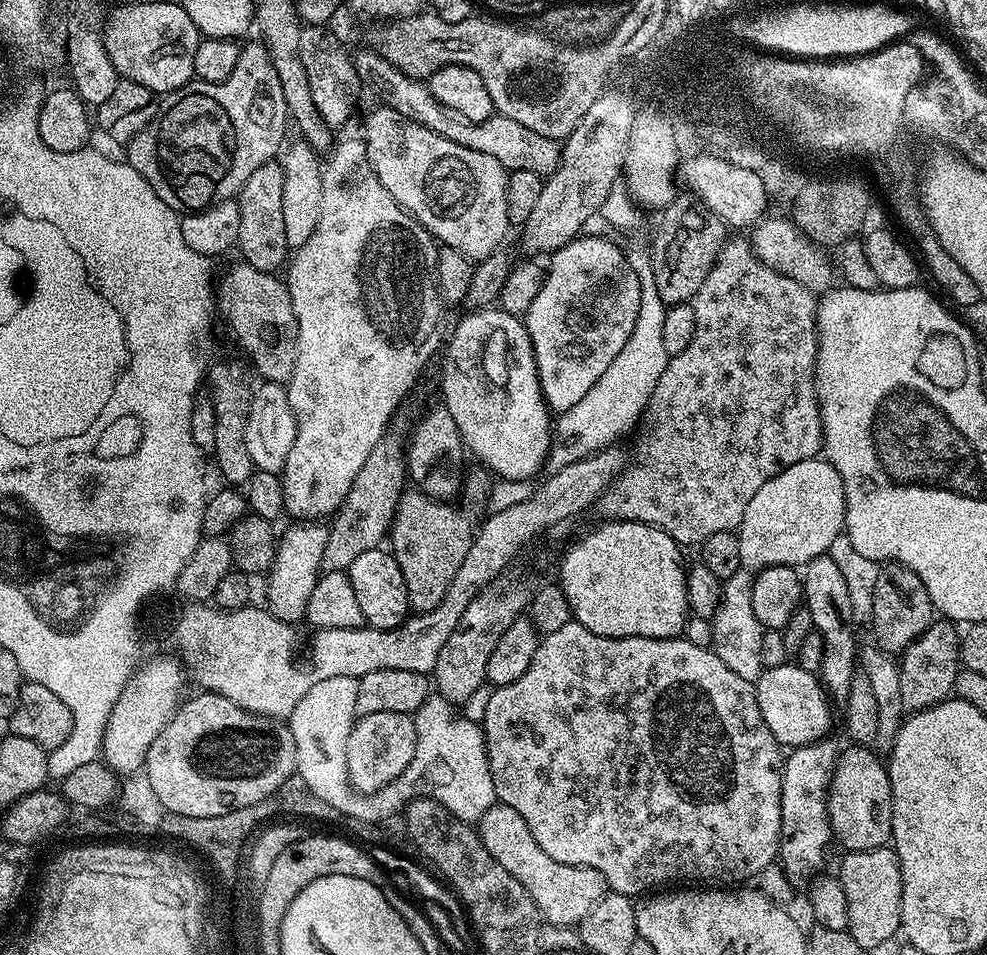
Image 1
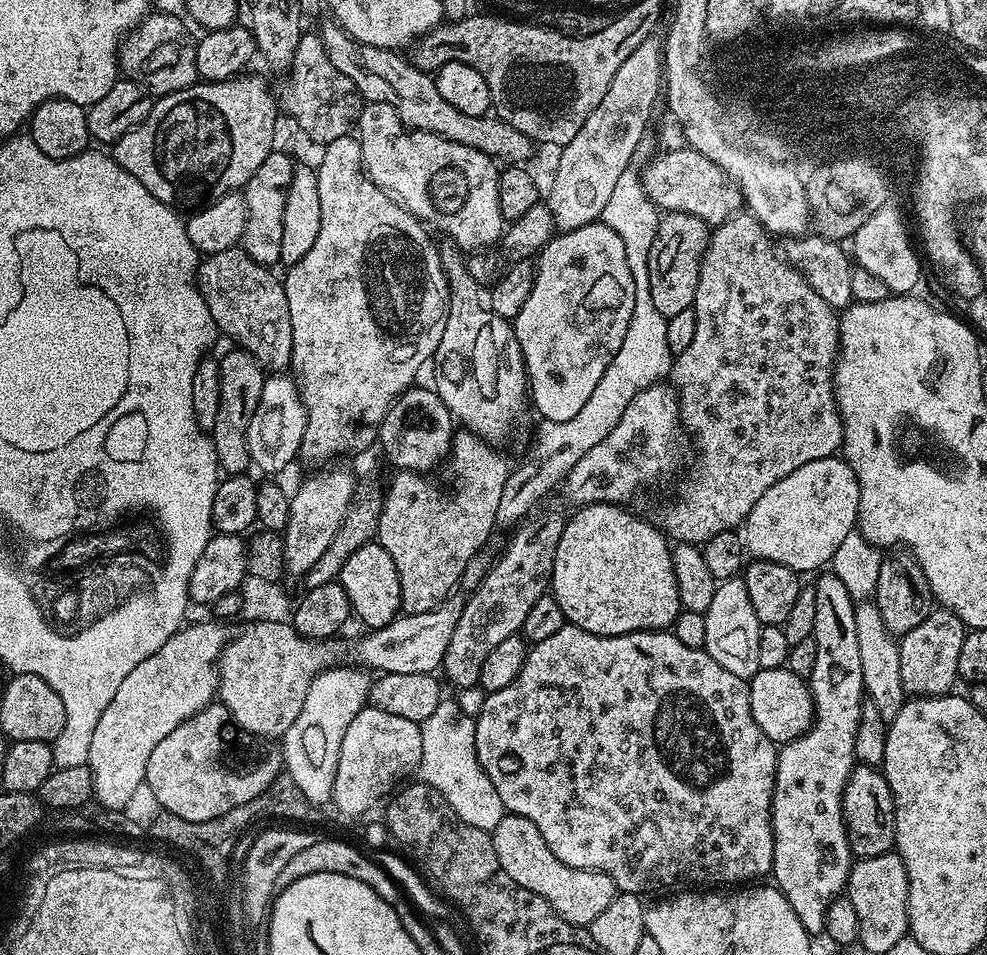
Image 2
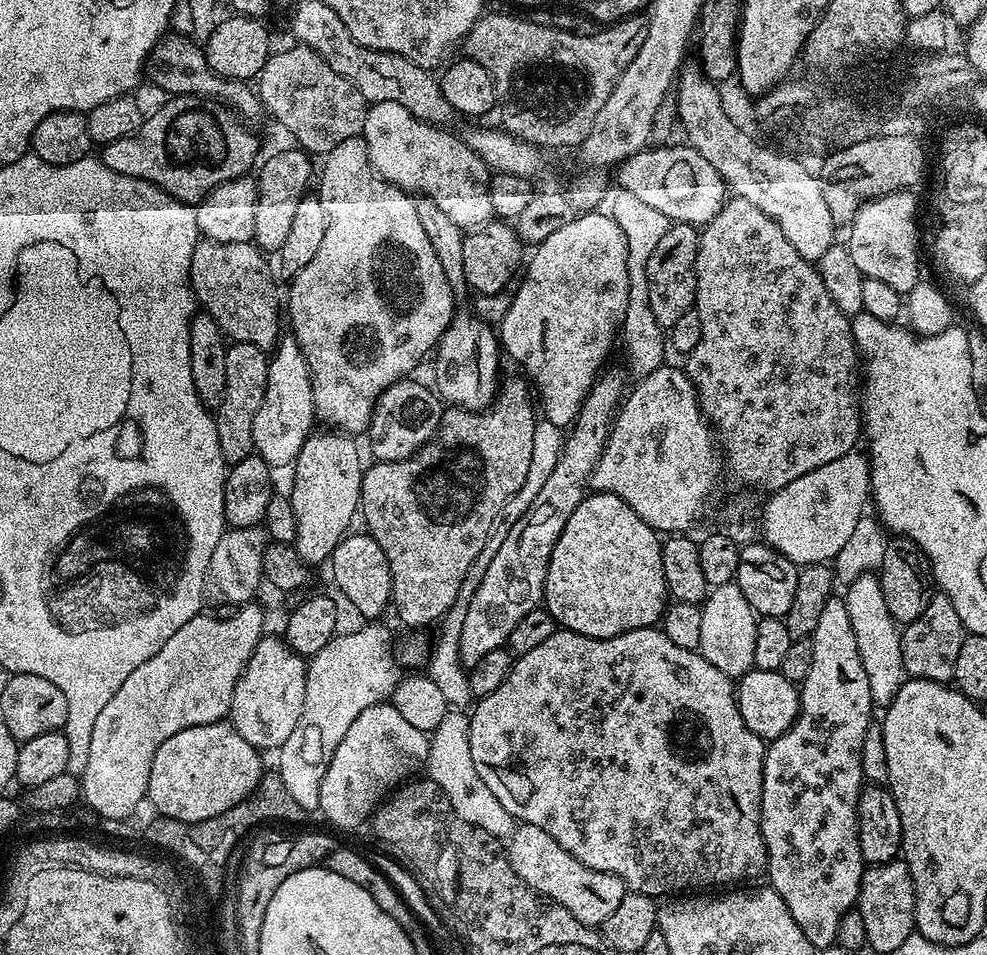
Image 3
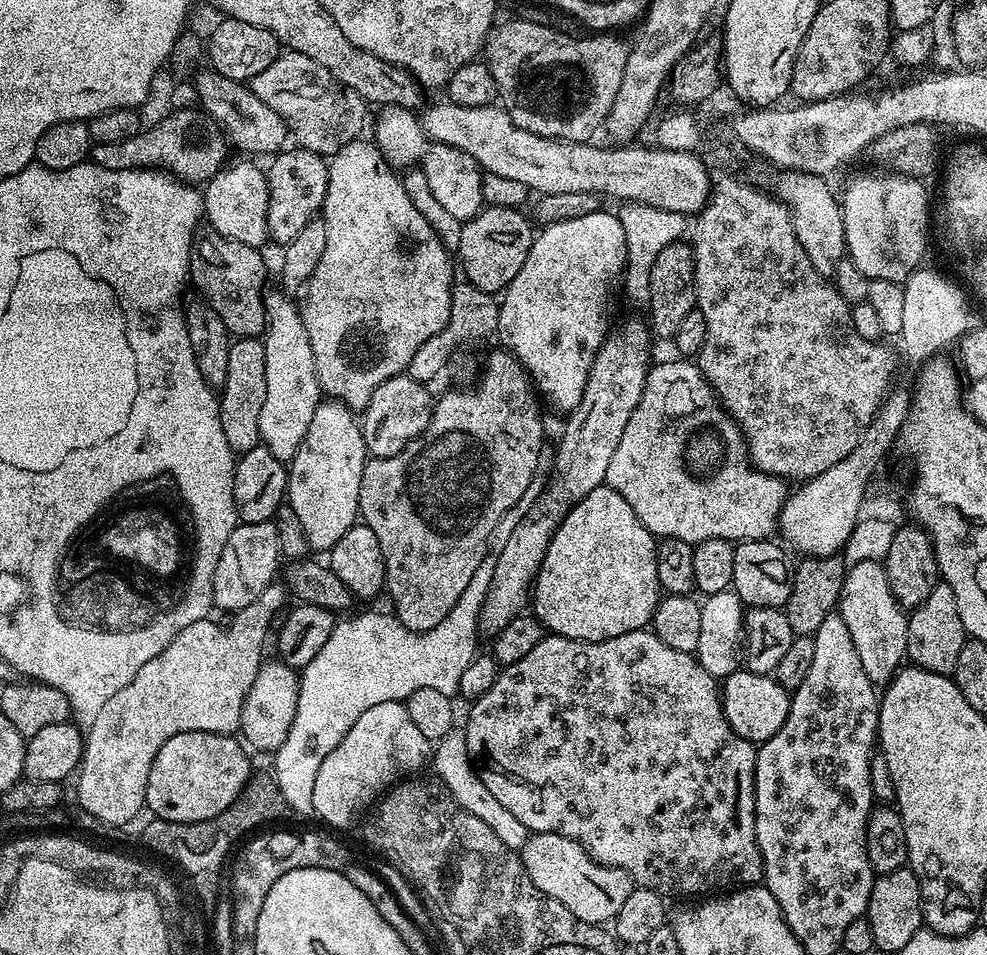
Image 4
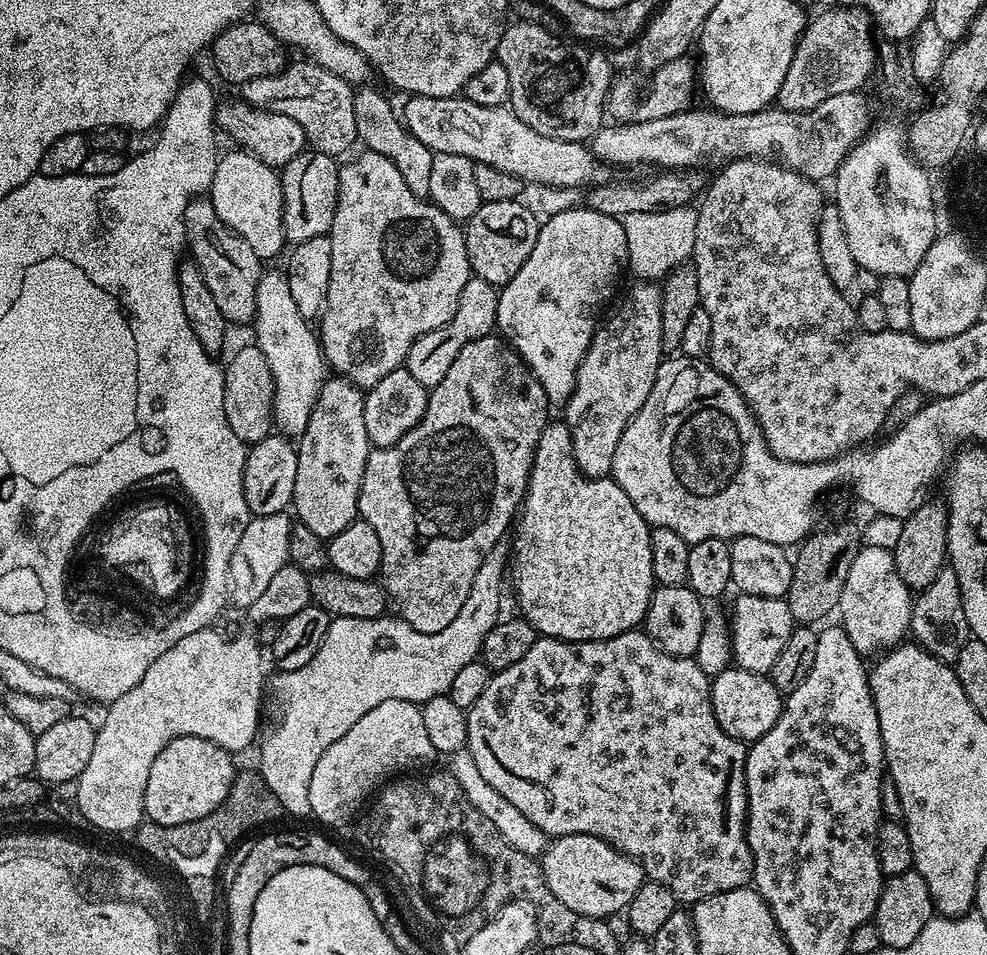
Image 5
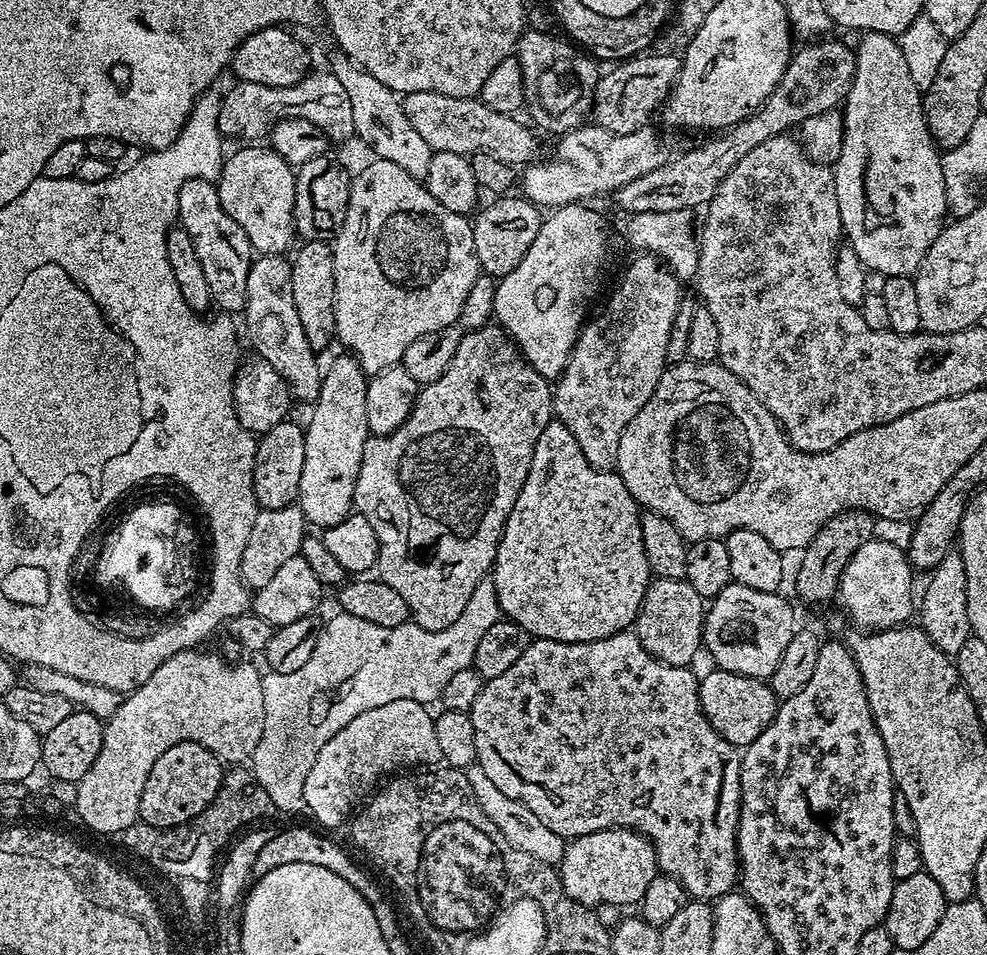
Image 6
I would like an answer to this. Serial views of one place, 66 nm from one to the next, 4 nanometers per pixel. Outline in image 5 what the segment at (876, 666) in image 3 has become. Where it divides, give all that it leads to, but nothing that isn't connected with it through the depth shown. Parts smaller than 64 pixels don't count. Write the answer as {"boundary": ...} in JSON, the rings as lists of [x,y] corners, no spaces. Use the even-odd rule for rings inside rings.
{"boundary":[[[864,546],[850,565],[850,574],[846,574],[846,586],[842,586],[838,609],[838,624],[846,630],[850,642],[854,642],[854,650],[858,650],[860,656],[876,658],[905,643],[910,632],[913,603],[913,589],[908,588],[902,578],[898,578],[891,551]]]}

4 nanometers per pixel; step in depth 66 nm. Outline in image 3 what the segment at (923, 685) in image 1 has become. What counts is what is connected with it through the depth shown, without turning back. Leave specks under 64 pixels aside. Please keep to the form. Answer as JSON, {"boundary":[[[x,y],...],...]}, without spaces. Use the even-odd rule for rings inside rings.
{"boundary":[[[938,592],[933,595],[926,610],[901,631],[902,660],[905,673],[911,679],[949,683],[952,680],[958,653],[966,635],[964,623],[948,596]]]}

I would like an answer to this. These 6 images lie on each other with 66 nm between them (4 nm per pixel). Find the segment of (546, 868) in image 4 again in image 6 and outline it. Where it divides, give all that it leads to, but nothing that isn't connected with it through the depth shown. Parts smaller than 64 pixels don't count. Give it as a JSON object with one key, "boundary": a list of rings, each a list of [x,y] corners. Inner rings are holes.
{"boundary":[[[607,828],[567,841],[558,865],[560,885],[574,902],[593,904],[639,905],[641,898],[658,875],[656,851],[652,841],[631,828]]]}

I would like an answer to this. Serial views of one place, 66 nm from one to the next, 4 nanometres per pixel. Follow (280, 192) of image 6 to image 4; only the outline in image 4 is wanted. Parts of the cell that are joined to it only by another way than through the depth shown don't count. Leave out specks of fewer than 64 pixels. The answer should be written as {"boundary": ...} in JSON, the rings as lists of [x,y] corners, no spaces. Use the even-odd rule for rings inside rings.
{"boundary":[[[248,158],[240,159],[244,160],[238,161],[237,164],[229,163],[203,185],[204,216],[211,228],[218,230],[220,236],[230,238],[234,242],[242,242],[251,248],[263,249],[264,243],[267,245],[270,240],[268,235],[268,178],[263,167],[259,168],[258,165],[251,164],[251,162],[256,162]]]}

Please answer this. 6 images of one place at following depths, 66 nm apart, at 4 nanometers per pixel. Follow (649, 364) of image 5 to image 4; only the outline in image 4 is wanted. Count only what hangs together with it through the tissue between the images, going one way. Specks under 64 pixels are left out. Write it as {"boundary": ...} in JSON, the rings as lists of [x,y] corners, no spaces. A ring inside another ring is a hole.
{"boundary":[[[628,320],[621,328],[613,327],[598,350],[590,366],[586,390],[582,390],[582,402],[578,402],[578,406],[567,413],[565,420],[568,421],[564,424],[564,433],[556,448],[556,473],[552,480],[550,476],[544,493],[534,502],[526,518],[518,522],[506,547],[496,553],[490,594],[486,594],[486,602],[480,611],[481,633],[500,632],[506,622],[521,615],[529,607],[540,563],[553,534],[564,521],[564,515],[572,509],[572,505],[586,498],[590,490],[604,484],[610,458],[614,458],[614,449],[618,447],[618,438],[622,438],[622,430],[626,430],[626,422],[638,406],[642,390],[646,386],[650,364],[648,338],[650,339],[650,328],[644,320]]]}

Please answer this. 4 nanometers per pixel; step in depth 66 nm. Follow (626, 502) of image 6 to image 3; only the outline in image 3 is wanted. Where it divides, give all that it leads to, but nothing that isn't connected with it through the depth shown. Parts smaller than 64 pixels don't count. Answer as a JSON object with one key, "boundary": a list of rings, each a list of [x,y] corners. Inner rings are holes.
{"boundary":[[[609,492],[585,495],[578,510],[570,514],[570,522],[566,522],[566,530],[562,530],[550,554],[543,607],[561,629],[586,634],[590,638],[614,638],[630,630],[659,625],[670,600],[666,578],[662,574],[661,543],[656,529],[642,522],[622,498]]]}

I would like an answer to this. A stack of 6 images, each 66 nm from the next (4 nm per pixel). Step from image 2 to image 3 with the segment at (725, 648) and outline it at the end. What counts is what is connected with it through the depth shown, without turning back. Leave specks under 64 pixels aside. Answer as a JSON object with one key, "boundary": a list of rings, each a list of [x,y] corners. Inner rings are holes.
{"boundary":[[[735,582],[712,588],[700,609],[702,614],[702,642],[698,649],[701,656],[718,666],[722,674],[739,678],[751,672],[754,667],[754,642],[758,617],[746,602],[746,594]]]}

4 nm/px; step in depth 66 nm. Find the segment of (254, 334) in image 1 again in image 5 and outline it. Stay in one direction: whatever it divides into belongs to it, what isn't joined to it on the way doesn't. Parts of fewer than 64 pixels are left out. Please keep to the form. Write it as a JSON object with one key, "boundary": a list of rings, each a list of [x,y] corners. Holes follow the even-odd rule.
{"boundary":[[[193,198],[186,206],[184,238],[187,251],[192,251],[189,252],[190,258],[198,266],[206,286],[210,286],[210,294],[214,298],[214,303],[218,305],[218,310],[222,310],[225,321],[229,325],[251,325],[256,319],[256,295],[262,271],[262,262],[258,258],[258,254],[254,254],[254,250],[250,250],[250,246],[246,246],[243,238],[236,236],[234,230],[230,230],[230,226],[226,226],[226,222],[222,222],[222,218],[218,218],[218,210],[214,210],[212,201],[208,198]]]}

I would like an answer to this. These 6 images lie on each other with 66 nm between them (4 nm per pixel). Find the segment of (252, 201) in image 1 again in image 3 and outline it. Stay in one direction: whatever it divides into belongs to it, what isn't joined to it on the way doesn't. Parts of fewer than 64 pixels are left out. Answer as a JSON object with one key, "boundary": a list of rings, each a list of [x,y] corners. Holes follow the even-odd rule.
{"boundary":[[[299,146],[284,148],[276,152],[264,165],[261,163],[260,176],[255,177],[258,190],[258,206],[254,216],[254,234],[252,240],[257,248],[265,254],[279,253],[282,242],[290,235],[290,225],[294,222],[294,214],[298,210],[298,202],[309,191],[308,183],[313,183],[313,157]]]}

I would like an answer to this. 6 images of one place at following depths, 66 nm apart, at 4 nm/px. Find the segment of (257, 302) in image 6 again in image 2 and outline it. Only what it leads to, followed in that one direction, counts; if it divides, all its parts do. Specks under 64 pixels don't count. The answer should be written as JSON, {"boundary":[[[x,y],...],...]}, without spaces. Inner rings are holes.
{"boundary":[[[272,374],[267,377],[262,386],[262,398],[258,398],[258,406],[254,410],[254,418],[250,418],[248,427],[248,449],[250,458],[255,467],[260,467],[264,474],[276,474],[283,468],[288,468],[300,455],[302,446],[302,434],[306,434],[306,406],[300,397],[300,386],[295,379],[288,374]]]}

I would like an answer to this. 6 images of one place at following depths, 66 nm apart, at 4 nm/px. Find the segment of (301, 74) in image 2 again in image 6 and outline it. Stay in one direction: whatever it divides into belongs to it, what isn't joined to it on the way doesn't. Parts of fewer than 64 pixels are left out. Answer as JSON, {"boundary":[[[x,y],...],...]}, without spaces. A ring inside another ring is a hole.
{"boundary":[[[323,70],[309,71],[307,76],[292,86],[266,86],[258,82],[245,80],[233,83],[233,88],[223,93],[218,114],[218,130],[221,137],[245,136],[252,142],[255,136],[267,137],[272,125],[285,118],[306,118],[314,122],[328,135],[329,141],[352,140],[354,136],[354,110],[350,110],[350,98],[346,98],[346,89],[335,72]]]}

